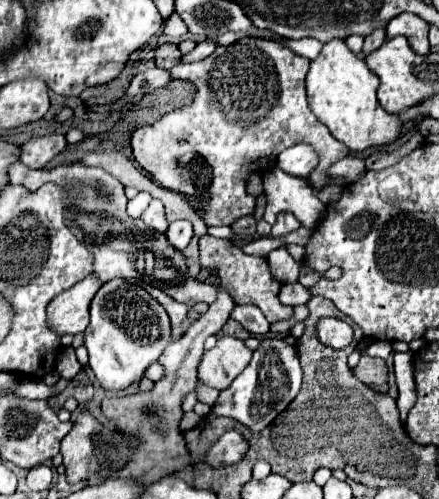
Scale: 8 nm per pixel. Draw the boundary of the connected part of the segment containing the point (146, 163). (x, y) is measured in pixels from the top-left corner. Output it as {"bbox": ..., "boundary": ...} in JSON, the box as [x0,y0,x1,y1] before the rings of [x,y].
{"bbox":[132,38,348,226],"boundary":[[[242,38],[230,46],[218,46],[216,52],[198,62],[176,64],[172,68],[172,78],[190,80],[196,86],[196,98],[190,106],[174,110],[162,116],[158,122],[150,126],[142,126],[132,136],[132,154],[134,160],[164,188],[174,190],[184,196],[202,198],[202,190],[194,184],[194,172],[202,168],[202,160],[210,166],[212,180],[206,188],[204,206],[200,206],[202,218],[206,218],[206,226],[230,226],[234,220],[252,214],[256,196],[248,194],[248,178],[250,174],[266,174],[276,166],[276,156],[294,146],[294,144],[310,144],[322,154],[320,166],[310,174],[310,182],[318,184],[326,180],[324,170],[348,156],[348,148],[338,142],[330,130],[312,114],[306,100],[306,70],[310,60],[294,54],[290,48],[276,44],[272,40],[260,38]]]}

